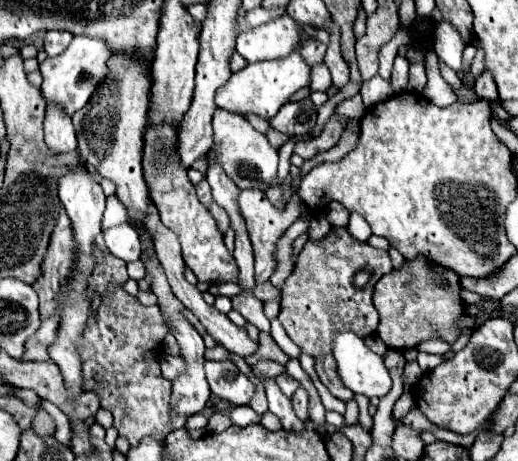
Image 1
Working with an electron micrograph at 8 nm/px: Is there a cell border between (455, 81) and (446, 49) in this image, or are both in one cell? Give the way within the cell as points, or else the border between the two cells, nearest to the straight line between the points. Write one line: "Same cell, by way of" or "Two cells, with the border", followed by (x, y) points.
Two cells, with the border (438, 59), (444, 60), (453, 70), (456, 70), (458, 72)

